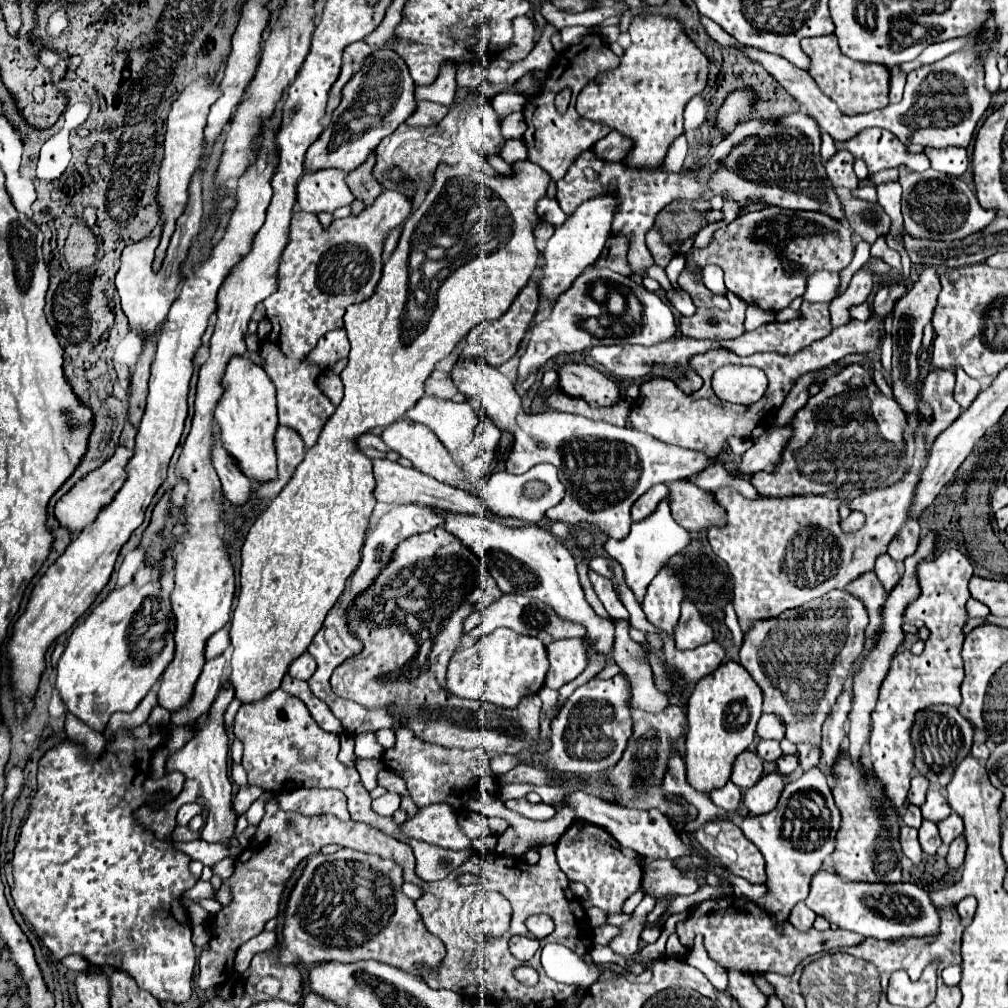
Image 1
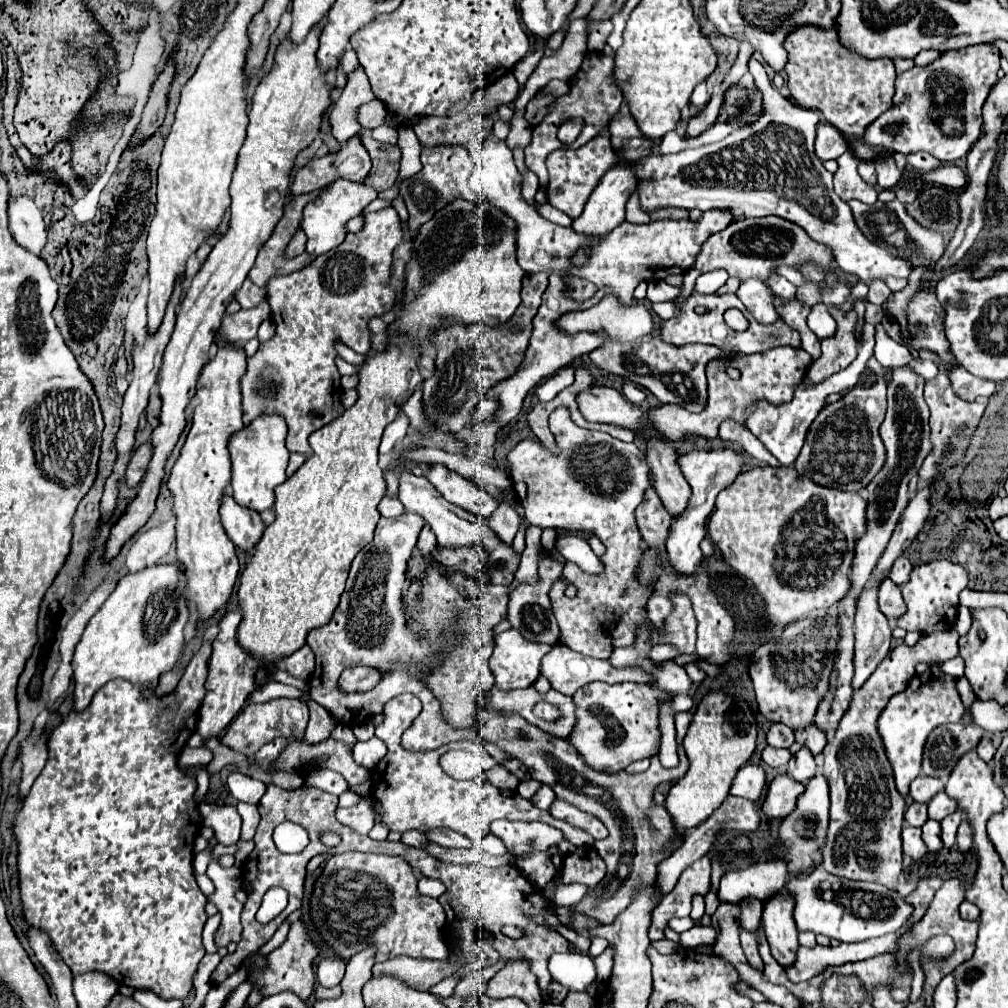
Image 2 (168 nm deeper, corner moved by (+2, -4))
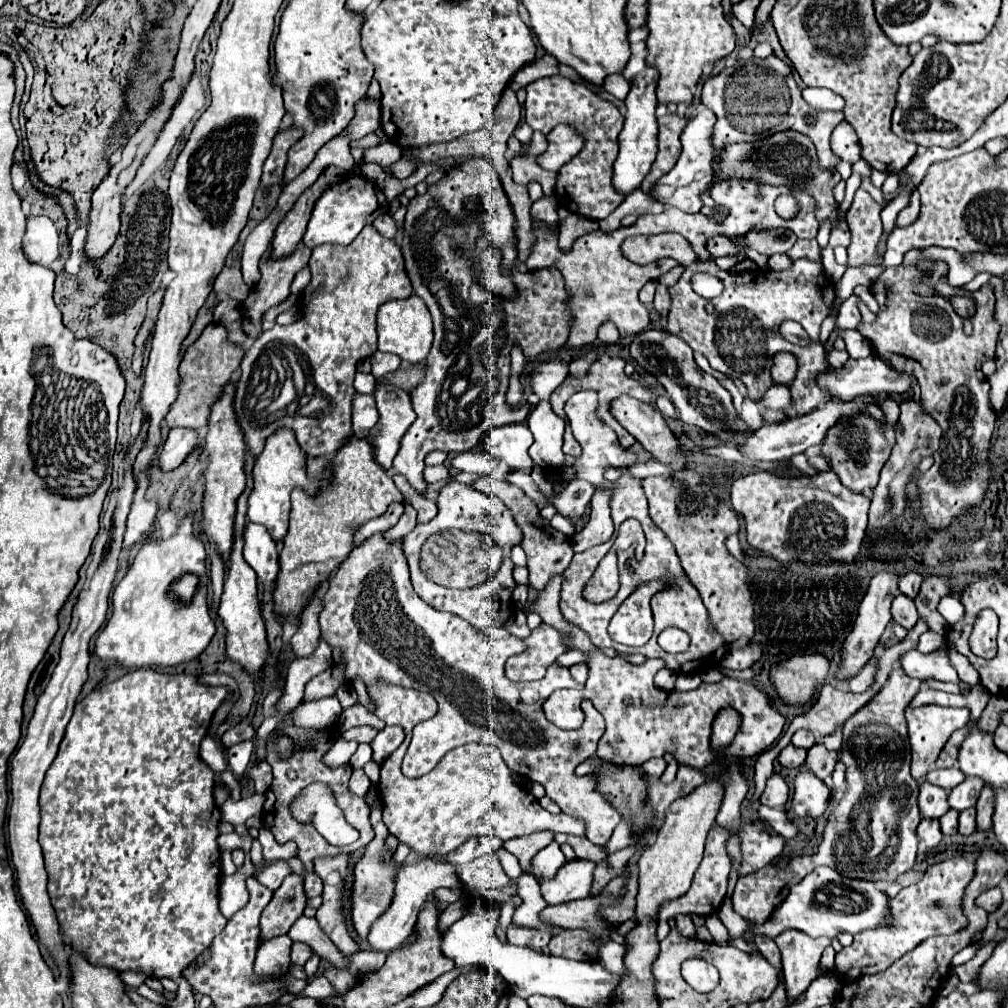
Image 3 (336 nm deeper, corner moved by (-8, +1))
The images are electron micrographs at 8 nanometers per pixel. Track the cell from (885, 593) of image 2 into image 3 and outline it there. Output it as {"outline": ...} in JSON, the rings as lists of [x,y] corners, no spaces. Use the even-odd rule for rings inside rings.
{"outline":[[[897,595],[897,597],[893,599],[891,615],[893,615],[893,619],[895,619],[901,627],[905,627],[907,631],[909,631],[909,629],[917,623],[917,619],[919,619],[913,599],[909,599],[909,597],[905,597],[905,595]]]}

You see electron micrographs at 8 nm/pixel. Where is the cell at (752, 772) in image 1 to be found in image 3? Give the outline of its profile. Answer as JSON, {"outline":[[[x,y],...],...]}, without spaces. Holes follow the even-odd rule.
{"outline":[[[773,773],[767,781],[767,787],[765,787],[761,799],[759,799],[761,805],[781,809],[781,807],[785,807],[787,799],[789,799],[789,785],[777,773]]]}

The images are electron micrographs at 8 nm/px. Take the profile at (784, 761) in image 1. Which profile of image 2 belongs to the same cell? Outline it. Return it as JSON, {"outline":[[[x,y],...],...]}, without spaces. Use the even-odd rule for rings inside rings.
{"outline":[[[801,748],[797,754],[791,756],[789,760],[789,776],[801,784],[805,784],[809,778],[813,778],[815,774],[815,760],[813,756],[809,754],[809,750]]]}

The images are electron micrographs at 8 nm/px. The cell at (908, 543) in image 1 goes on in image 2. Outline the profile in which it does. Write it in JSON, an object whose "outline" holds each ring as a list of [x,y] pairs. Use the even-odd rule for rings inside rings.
{"outline":[[[901,554],[895,562],[893,562],[893,566],[891,566],[891,572],[889,572],[889,578],[895,582],[895,584],[903,584],[905,580],[909,580],[909,572],[911,572],[911,562],[909,562],[909,558],[905,556],[905,554]]]}

